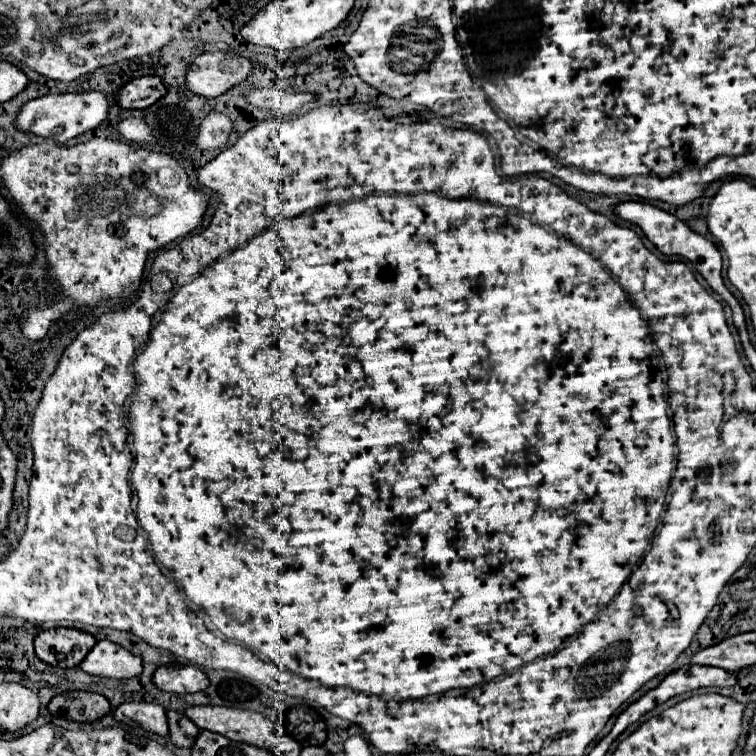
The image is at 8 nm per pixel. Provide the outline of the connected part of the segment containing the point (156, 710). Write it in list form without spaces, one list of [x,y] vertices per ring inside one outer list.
[[[125,702],[113,712],[115,720],[125,725],[141,727],[159,736],[167,736],[167,718],[165,708],[151,702]]]

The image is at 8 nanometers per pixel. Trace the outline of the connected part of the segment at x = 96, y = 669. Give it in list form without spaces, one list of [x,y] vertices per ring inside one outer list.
[[[99,640],[79,666],[87,674],[117,680],[139,676],[143,670],[139,656],[127,652],[125,648],[111,640]]]

